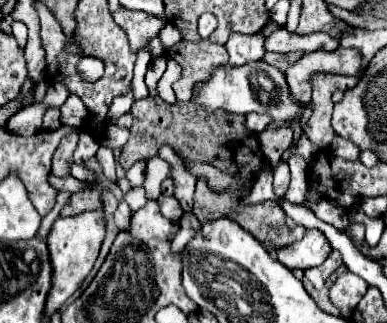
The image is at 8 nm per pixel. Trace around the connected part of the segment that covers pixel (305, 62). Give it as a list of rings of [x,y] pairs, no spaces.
[[[338,48],[334,52],[308,52],[304,54],[294,66],[290,66],[284,76],[288,82],[288,88],[292,90],[292,98],[300,102],[302,106],[308,106],[310,102],[310,90],[312,90],[312,76],[318,72],[334,72],[334,74],[358,74],[360,72],[360,52],[350,48]]]

